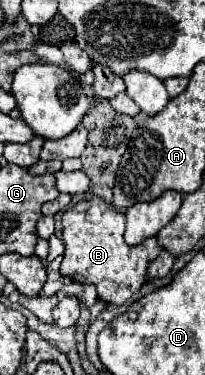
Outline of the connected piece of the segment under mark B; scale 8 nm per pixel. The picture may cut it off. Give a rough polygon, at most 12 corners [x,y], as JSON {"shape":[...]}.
{"shape":[[98,195],[62,215],[60,273],[126,303],[162,251]]}

